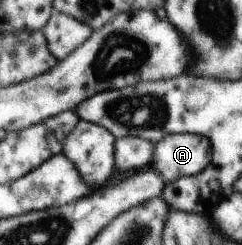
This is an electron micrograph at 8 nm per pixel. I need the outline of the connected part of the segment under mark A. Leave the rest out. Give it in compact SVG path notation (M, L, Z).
M198 133L167 134L162 140L155 142L155 150L152 161L148 166L154 169L158 175L162 175L164 183L174 183L182 177L198 175L208 166L208 161L212 159L212 147L210 140Z

